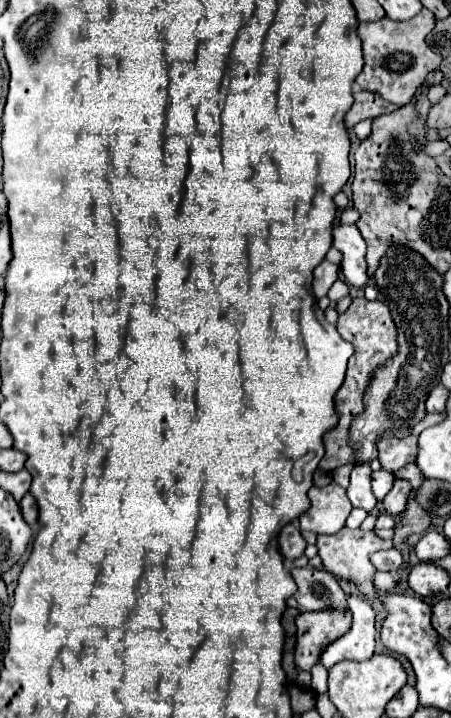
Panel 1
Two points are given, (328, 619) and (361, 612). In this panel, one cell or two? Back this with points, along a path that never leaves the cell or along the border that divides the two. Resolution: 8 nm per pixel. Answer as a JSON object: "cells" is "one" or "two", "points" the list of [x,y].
{"cells":"two","points":[[320,663],[326,648],[329,648],[330,644],[333,644],[338,638],[345,636],[346,632],[350,630],[352,613],[349,611]]}

